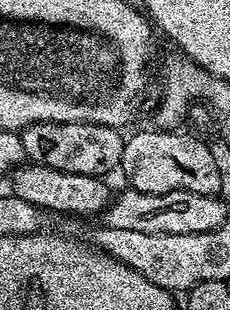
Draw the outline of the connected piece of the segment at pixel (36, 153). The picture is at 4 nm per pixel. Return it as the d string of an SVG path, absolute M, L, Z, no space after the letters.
M39 122L22 128L20 133L23 150L32 163L51 166L67 174L102 178L108 177L108 172L116 173L120 169L126 142L126 137L118 129L91 122Z

